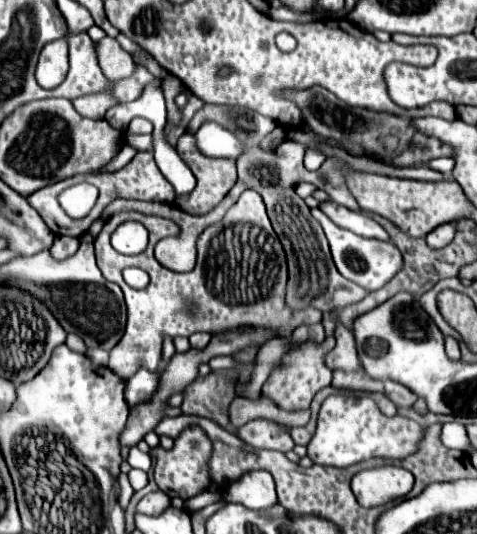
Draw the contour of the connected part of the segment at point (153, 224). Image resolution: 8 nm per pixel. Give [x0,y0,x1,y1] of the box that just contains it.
[94,191,322,379]

